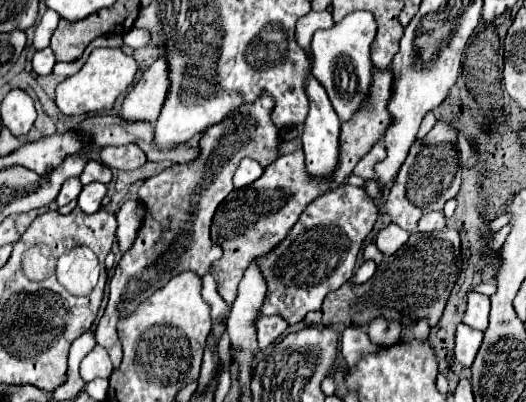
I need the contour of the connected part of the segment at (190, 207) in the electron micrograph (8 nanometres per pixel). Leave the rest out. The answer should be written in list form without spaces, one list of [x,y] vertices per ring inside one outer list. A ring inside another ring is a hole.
[[[263,94],[257,102],[253,104],[245,104],[241,106],[237,112],[233,112],[233,116],[225,118],[223,122],[219,122],[217,126],[211,126],[209,130],[205,130],[203,138],[201,138],[201,156],[193,162],[193,164],[177,164],[171,166],[167,170],[163,170],[161,174],[145,180],[139,188],[139,200],[147,206],[149,216],[145,218],[143,226],[137,232],[137,238],[133,242],[133,246],[123,254],[123,258],[119,260],[115,274],[109,282],[109,304],[97,324],[95,330],[95,338],[97,344],[103,346],[109,352],[109,358],[113,362],[113,368],[117,368],[121,364],[121,342],[117,338],[117,322],[121,318],[127,318],[141,302],[145,302],[155,290],[159,290],[161,286],[165,286],[175,274],[181,274],[185,270],[193,270],[199,276],[205,276],[211,272],[211,264],[215,260],[221,258],[223,250],[211,242],[209,238],[209,226],[211,226],[211,218],[219,206],[219,202],[225,200],[225,196],[233,190],[231,178],[241,162],[241,158],[251,156],[255,158],[263,168],[269,166],[275,158],[277,158],[277,128],[271,122],[271,110],[273,110],[273,98]]]

